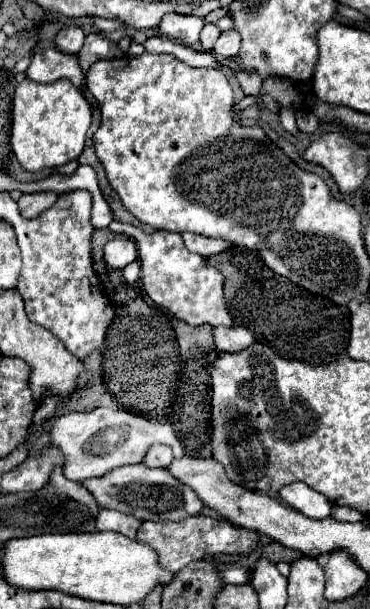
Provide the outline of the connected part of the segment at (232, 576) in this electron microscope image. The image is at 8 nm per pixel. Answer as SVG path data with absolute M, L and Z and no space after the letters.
M229 567L221 571L221 581L223 583L247 583L247 571L239 567Z

